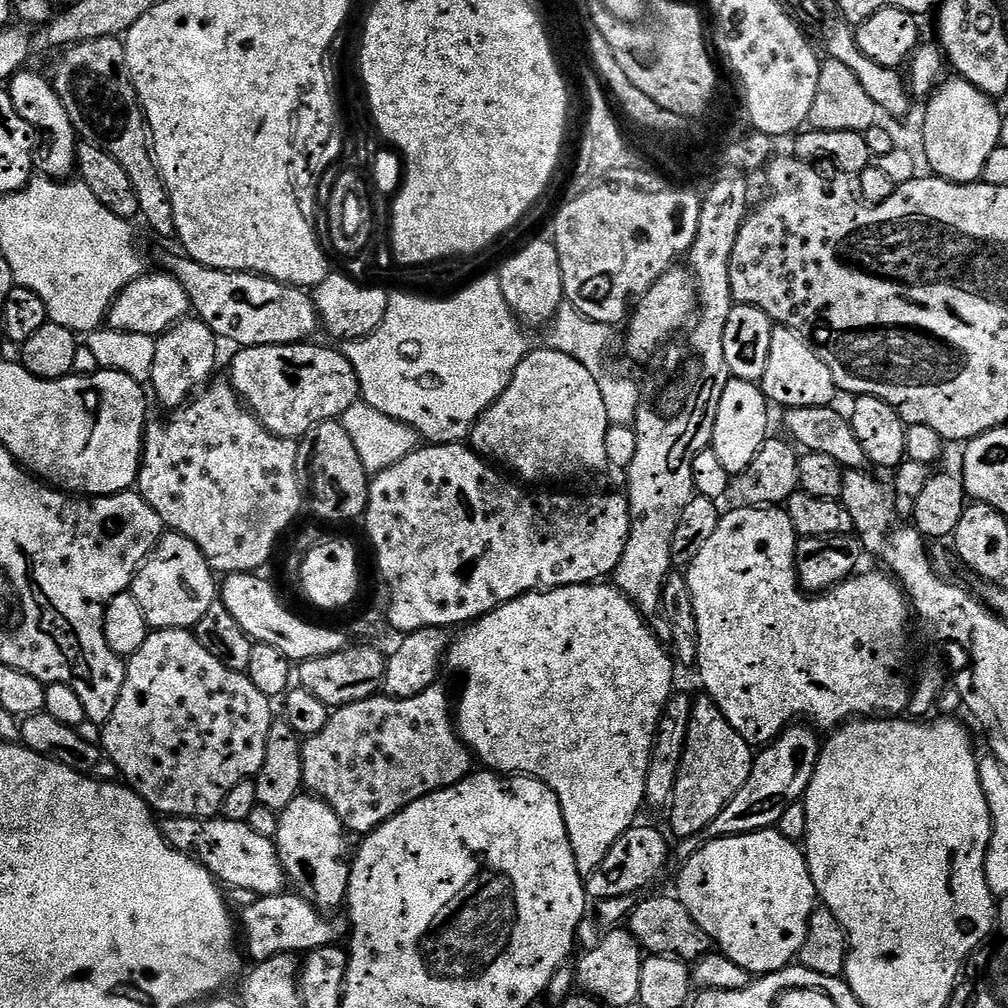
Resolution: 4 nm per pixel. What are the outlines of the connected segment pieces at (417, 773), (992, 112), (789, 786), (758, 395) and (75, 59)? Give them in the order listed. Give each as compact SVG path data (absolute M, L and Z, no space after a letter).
M440 686L422 690L422 694L414 694L414 698L396 700L392 696L377 694L369 700L337 708L329 715L326 726L322 726L318 734L307 737L302 744L304 788L326 801L349 833L372 832L406 806L418 802L418 798L462 782L473 768L474 757L468 745L460 739L454 723L453 701L452 704L448 701Z
M959 78L951 79L945 79L927 101L928 109L924 112L924 156L933 168L929 169L939 179L955 184L974 184L983 177L986 158L990 158L990 154L994 154L994 150L1001 147L1002 112L996 109L997 101L993 97L987 96L970 82Z
M789 725L755 755L752 772L746 784L704 830L698 835L679 839L673 845L670 856L675 863L677 861L678 864L683 864L700 850L703 844L719 837L740 836L742 833L760 832L762 829L775 827L786 807L797 803L803 797L817 766L822 744L813 727L798 725Z
M729 379L726 390L722 390L722 398L718 402L718 414L714 418L714 434L710 447L722 461L722 466L733 478L740 475L750 462L754 462L754 454L769 439L768 408L770 402L764 397L759 383L750 380Z
M111 36L97 40L81 40L79 44L71 45L59 53L60 56L52 64L50 81L62 106L69 114L70 122L81 141L98 146L106 150L126 170L130 182L134 186L134 194L138 194L140 207L139 219L148 223L148 228L156 236L176 236L176 223L174 222L174 206L170 202L170 194L166 190L164 180L160 177L160 169L156 166L156 157L152 155L148 122L144 118L144 111L140 108L140 99L132 85L132 79L126 66L123 39Z

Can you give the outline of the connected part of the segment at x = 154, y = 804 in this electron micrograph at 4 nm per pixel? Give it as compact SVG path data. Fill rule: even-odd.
M157 628L149 631L146 642L142 642L142 647L133 656L127 657L122 690L118 694L118 702L114 705L114 714L110 714L110 718L102 725L104 729L102 747L104 753L114 762L114 766L118 766L123 783L133 792L137 792L153 813L164 818L185 816L191 820L207 820L215 817L223 809L226 794L230 794L230 790L234 790L238 782L253 779L258 774L266 758L266 738L274 723L272 704L270 697L262 694L262 690L258 690L258 686L254 686L254 682L250 682L245 673L230 670L230 666L222 666L222 662L218 662L218 658L214 658L214 654L210 654L210 650L206 650L206 646L198 642L196 635L189 629Z

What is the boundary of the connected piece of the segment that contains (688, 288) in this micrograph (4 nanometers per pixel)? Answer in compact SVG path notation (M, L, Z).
M684 266L669 268L666 274L662 274L662 278L658 278L658 282L654 282L654 286L650 286L648 292L639 297L638 303L631 309L630 319L627 321L629 354L636 360L651 361L651 356L656 352L656 344L662 343L697 308L696 279L691 271Z

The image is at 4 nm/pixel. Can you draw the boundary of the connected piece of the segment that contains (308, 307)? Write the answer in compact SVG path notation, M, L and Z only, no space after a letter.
M186 254L164 256L159 267L173 276L186 290L192 303L191 311L195 319L206 322L210 330L221 340L229 340L240 348L257 348L271 344L298 344L307 341L318 332L318 317L315 299L305 289L296 288L293 284L283 284L271 280L268 276L257 276L255 272L227 272L224 268L202 266L202 262L191 260Z

